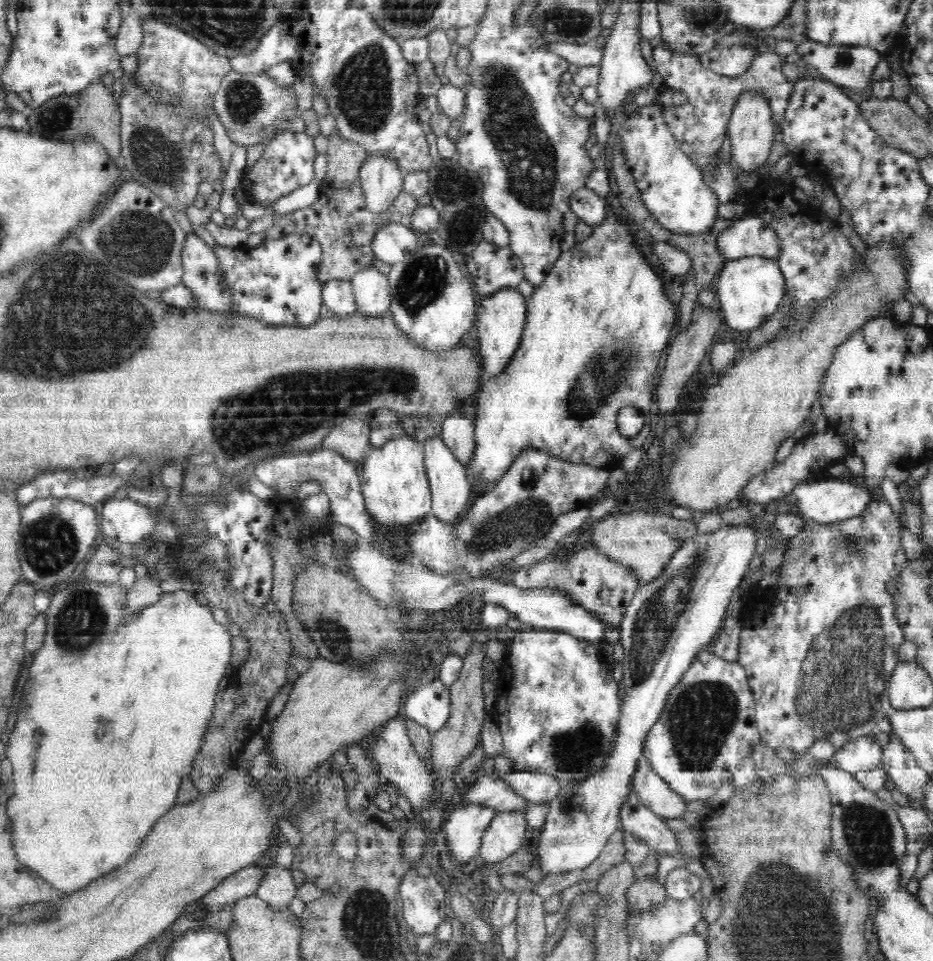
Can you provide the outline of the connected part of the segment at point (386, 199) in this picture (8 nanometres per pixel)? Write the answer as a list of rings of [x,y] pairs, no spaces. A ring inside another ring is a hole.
[[[372,153],[366,156],[358,178],[363,187],[363,196],[366,196],[366,207],[371,212],[384,212],[392,204],[392,200],[402,192],[404,176],[405,173],[399,169],[399,164],[396,164],[395,157],[390,153],[381,153],[380,156]]]

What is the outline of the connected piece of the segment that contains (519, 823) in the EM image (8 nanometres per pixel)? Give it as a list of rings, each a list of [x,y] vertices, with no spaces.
[[[524,811],[496,813],[483,832],[479,855],[486,863],[506,860],[524,848],[527,828]]]

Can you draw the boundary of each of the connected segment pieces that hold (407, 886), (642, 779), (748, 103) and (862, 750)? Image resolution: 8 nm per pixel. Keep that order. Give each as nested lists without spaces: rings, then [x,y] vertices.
[[[409,868],[402,878],[399,896],[402,896],[404,920],[414,934],[432,934],[448,915],[449,900],[444,886],[431,875],[424,879]]]
[[[646,757],[640,758],[639,767],[632,778],[631,794],[658,816],[669,818],[682,818],[688,802],[668,787],[664,781],[650,767]]]
[[[742,94],[732,109],[728,123],[728,136],[731,142],[732,162],[740,167],[743,173],[754,173],[768,160],[772,142],[774,142],[774,128],[772,109],[768,106],[768,99],[764,95]]]
[[[860,736],[841,746],[833,757],[823,764],[853,774],[858,770],[873,770],[881,766],[883,748],[869,736]]]

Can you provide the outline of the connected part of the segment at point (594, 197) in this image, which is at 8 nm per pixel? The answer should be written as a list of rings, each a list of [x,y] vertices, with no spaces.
[[[588,187],[574,192],[570,199],[570,208],[578,216],[580,222],[593,227],[602,224],[608,211],[605,197],[601,197]]]

